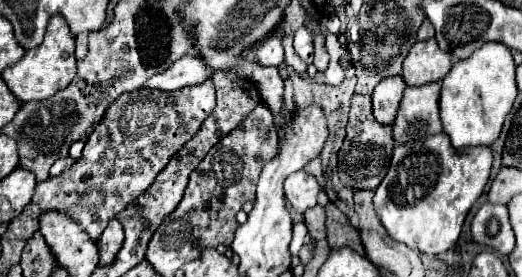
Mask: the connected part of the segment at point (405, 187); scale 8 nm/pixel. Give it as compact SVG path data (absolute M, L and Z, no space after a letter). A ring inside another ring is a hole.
M444 132L436 134L434 138L414 142L414 146L396 146L388 174L376 188L376 196L374 196L376 216L380 218L382 226L386 228L392 240L404 242L406 246L420 250L424 254L442 254L458 242L468 210L484 192L484 186L490 178L490 168L492 168L490 148L476 146L476 148L458 150L450 144L448 134Z

